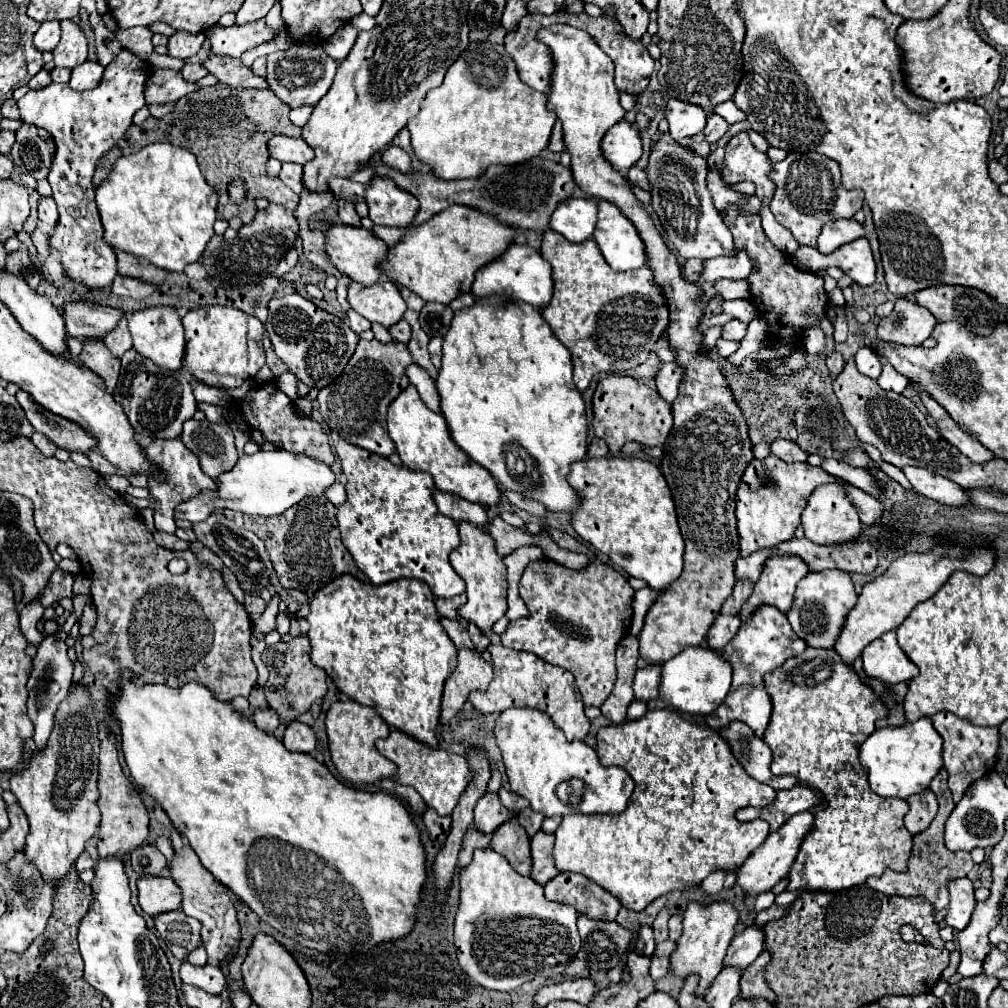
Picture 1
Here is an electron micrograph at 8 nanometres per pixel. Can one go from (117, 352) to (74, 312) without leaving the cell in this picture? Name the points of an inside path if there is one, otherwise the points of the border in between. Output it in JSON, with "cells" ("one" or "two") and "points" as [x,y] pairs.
{"cells":"two","points":[[103,340],[107,335],[109,335],[109,333],[112,330],[115,330],[117,328],[117,325],[119,325],[120,320],[123,320],[125,317]]}

